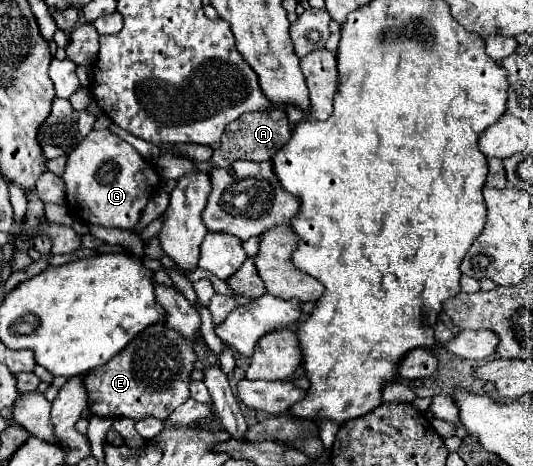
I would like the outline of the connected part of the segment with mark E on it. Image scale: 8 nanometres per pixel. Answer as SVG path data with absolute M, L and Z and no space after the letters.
M157 323L133 339L109 363L83 375L89 395L89 409L101 417L131 417L133 421L145 417L167 419L175 407L189 399L189 373L197 361L191 343L179 333Z

